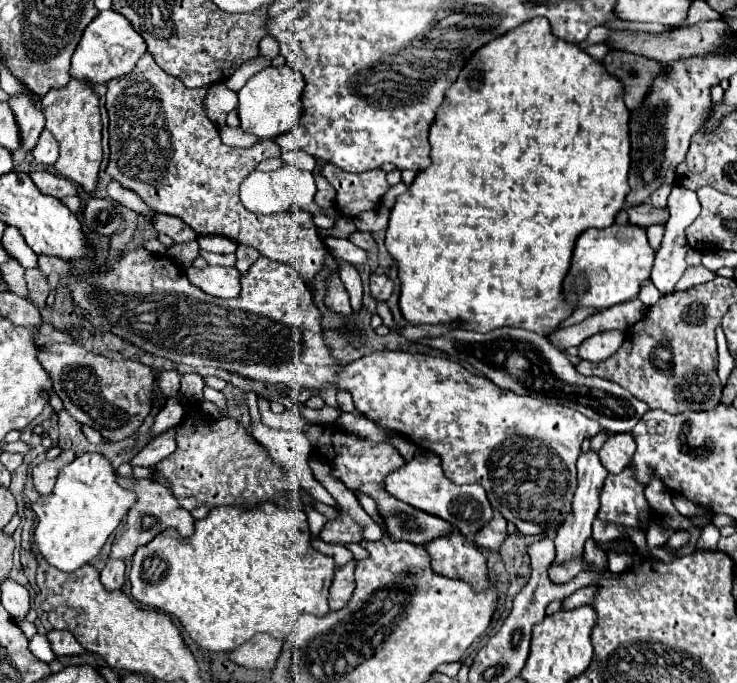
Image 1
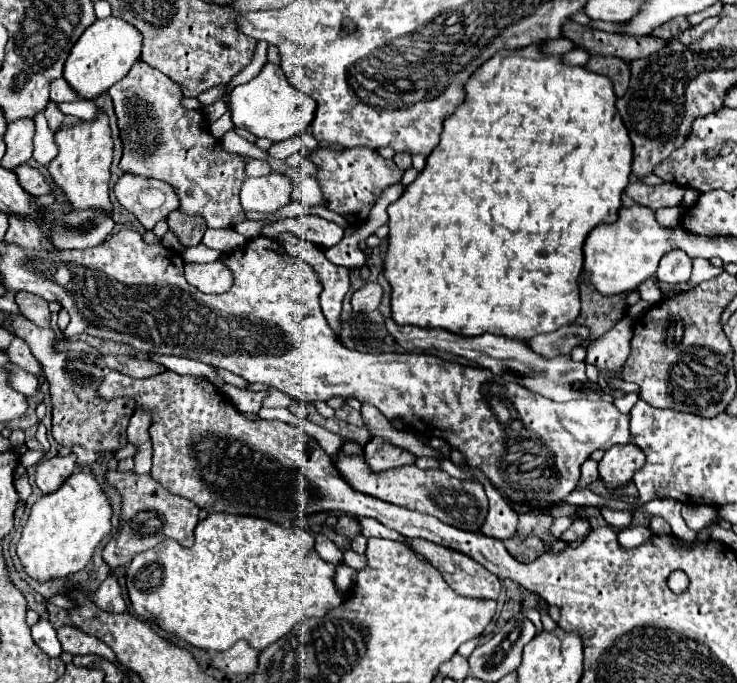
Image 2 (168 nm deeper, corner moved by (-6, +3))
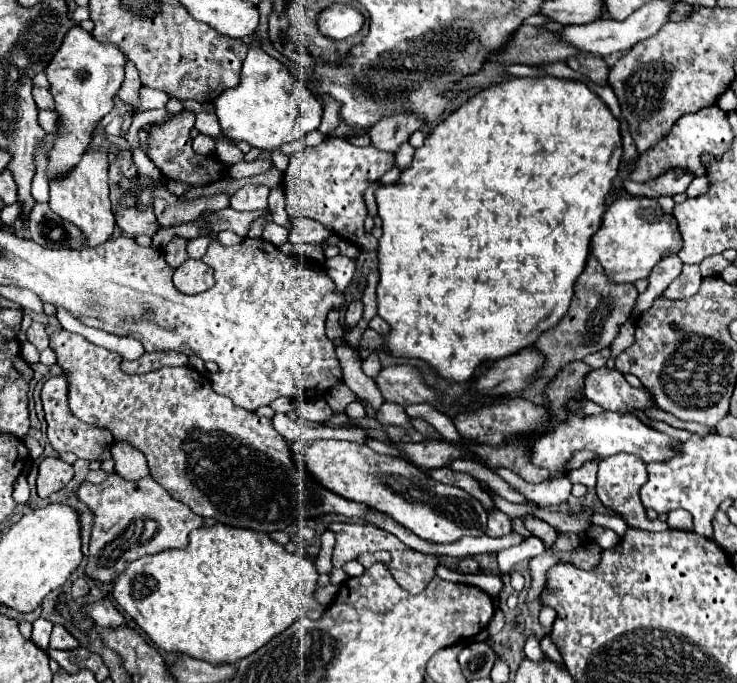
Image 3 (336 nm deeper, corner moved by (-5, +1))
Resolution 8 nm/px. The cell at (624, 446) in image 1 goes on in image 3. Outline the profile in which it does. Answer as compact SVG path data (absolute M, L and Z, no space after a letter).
M619 453L619 455L611 455L599 461L599 473L597 473L597 495L601 499L601 503L605 507L613 507L615 511L619 511L627 525L639 527L639 529L647 529L647 531L665 531L669 529L667 523L663 521L649 521L645 515L645 507L641 505L639 499L639 489L641 485L647 481L647 469L645 463L639 457L627 455L627 453Z

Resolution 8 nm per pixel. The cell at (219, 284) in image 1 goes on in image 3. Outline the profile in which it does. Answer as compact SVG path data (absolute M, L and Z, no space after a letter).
M187 259L181 267L175 269L173 283L175 283L175 287L179 291L183 291L187 295L203 293L203 291L207 291L207 289L211 289L215 285L213 269L207 267L203 261Z

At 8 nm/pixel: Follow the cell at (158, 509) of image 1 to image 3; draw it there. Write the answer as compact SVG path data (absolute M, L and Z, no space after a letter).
M115 473L99 485L85 481L77 489L77 495L95 513L85 573L105 583L115 581L131 561L147 553L185 549L189 545L189 533L203 525L199 515L195 515L185 503L173 499L151 475L139 481L127 481Z

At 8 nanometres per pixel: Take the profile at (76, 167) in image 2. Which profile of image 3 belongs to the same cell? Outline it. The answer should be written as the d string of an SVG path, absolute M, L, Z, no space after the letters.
M91 149L83 153L81 161L71 171L51 179L51 197L49 197L51 209L65 221L75 223L85 233L89 247L97 247L103 241L107 241L115 229L115 215L109 199L107 173L109 173L109 151Z

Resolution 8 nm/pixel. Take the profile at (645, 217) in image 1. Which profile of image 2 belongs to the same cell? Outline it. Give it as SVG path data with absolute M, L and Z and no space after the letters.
M630 179L630 185L626 187L626 193L638 203L646 205L650 209L660 209L660 207L676 207L682 201L684 187L678 187L676 183L660 183L660 185L644 185L638 179Z

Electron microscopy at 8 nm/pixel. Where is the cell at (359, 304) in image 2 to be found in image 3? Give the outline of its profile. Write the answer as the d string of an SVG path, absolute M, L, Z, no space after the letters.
M357 299L357 301L353 301L353 303L347 307L347 311L345 311L345 323L347 323L349 327L355 327L361 317L363 317L363 301Z

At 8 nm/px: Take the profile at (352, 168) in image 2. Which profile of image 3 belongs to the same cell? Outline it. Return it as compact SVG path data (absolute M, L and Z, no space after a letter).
M325 137L317 147L303 147L291 155L291 163L283 175L285 183L285 209L289 217L311 217L333 229L343 239L359 245L361 251L377 249L377 239L365 233L365 191L375 185L395 165L395 155L379 151L375 147L357 147L347 139Z

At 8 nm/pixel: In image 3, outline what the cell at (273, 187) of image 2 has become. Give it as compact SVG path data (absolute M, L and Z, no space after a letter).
M245 185L231 197L231 209L235 211L267 211L267 197L269 197L269 187L265 185Z

